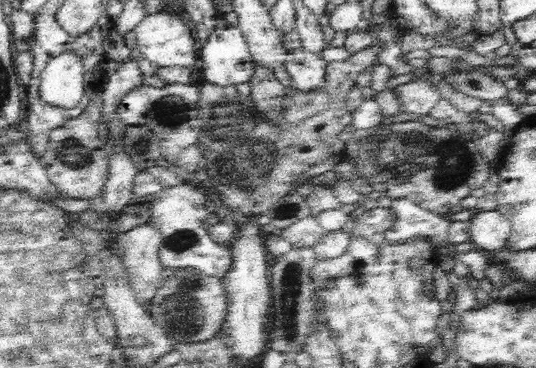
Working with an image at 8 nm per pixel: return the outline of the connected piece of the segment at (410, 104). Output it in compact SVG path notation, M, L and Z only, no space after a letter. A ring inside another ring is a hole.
M417 78L404 85L394 88L398 97L400 113L406 116L428 116L432 108L441 100L441 95L432 82Z

